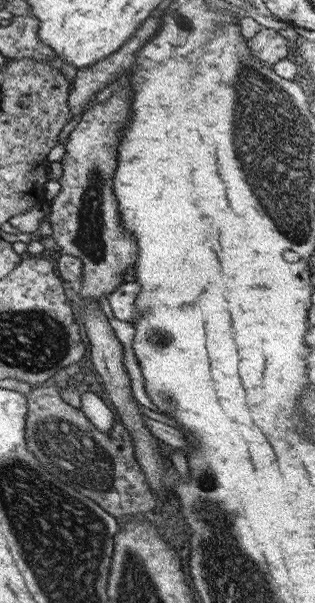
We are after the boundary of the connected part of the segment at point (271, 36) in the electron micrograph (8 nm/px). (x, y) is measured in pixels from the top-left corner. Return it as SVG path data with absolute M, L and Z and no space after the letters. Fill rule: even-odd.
M262 27L261 30L247 41L251 55L257 57L267 67L285 59L289 51L287 38L278 34L275 29Z

